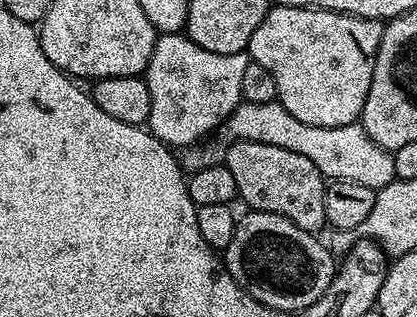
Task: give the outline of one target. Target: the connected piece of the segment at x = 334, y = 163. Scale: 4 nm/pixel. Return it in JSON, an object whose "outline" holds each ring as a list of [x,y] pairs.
{"outline":[[[242,101],[225,121],[224,130],[234,141],[268,143],[272,147],[284,147],[284,151],[296,151],[296,155],[304,155],[308,159],[312,159],[312,163],[316,163],[316,167],[322,172],[323,178],[330,181],[360,183],[360,187],[368,187],[377,191],[395,180],[393,156],[387,149],[376,144],[358,123],[344,127],[312,127],[308,123],[300,123],[300,119],[296,119],[296,115],[292,115],[278,101],[269,101],[268,103]]]}

